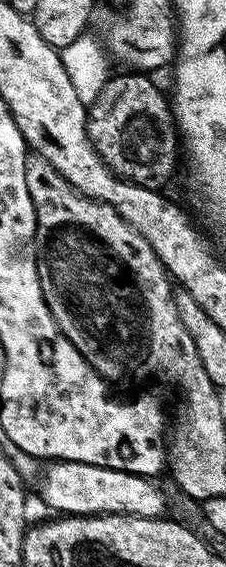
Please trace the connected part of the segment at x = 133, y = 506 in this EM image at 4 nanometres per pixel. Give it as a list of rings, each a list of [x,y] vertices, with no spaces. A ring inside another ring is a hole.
[[[59,460],[50,466],[52,468],[44,474],[39,484],[39,492],[49,507],[56,508],[56,513],[73,516],[122,514],[158,520],[167,511],[164,489],[148,477],[120,472],[118,468],[99,468],[95,464],[81,464],[71,460]]]

